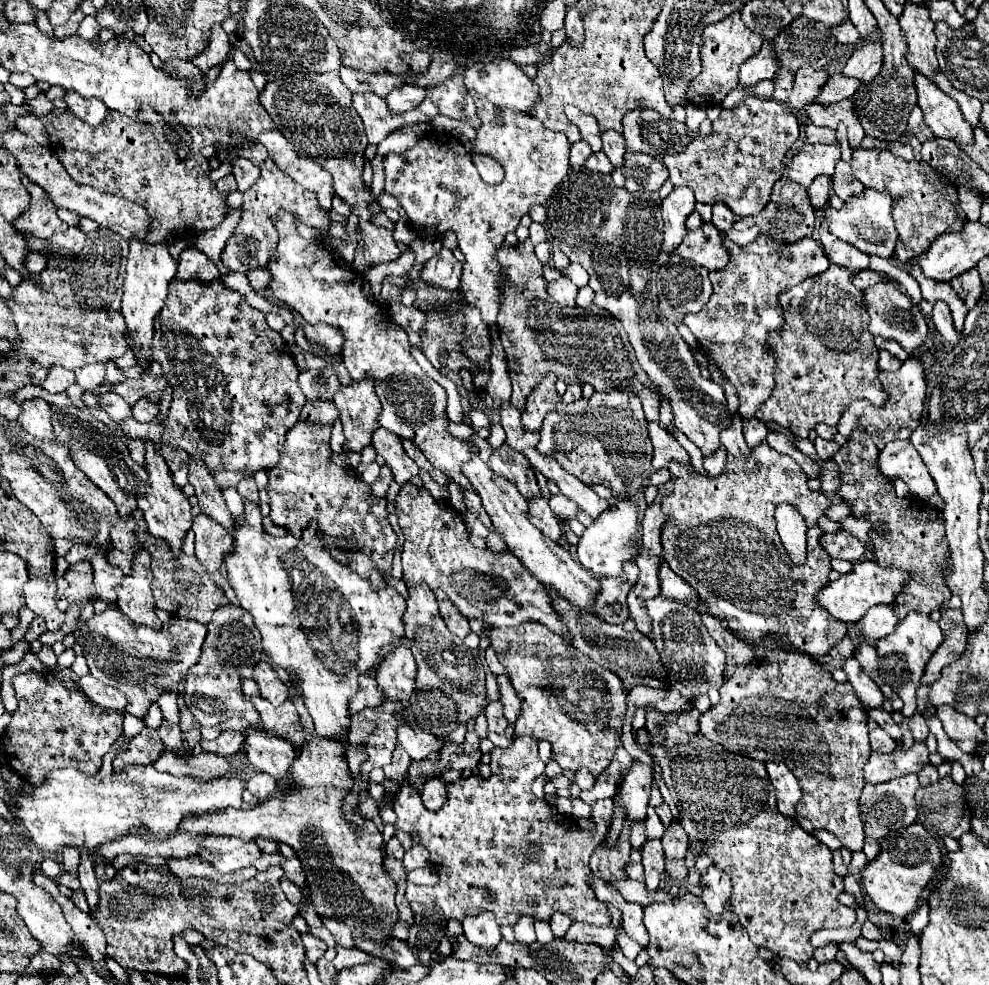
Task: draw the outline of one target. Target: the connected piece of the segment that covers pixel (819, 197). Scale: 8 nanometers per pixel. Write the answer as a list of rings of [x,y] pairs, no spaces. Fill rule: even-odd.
[[[816,177],[812,181],[812,185],[808,187],[808,193],[810,193],[810,199],[812,199],[812,205],[822,209],[828,205],[828,199],[830,199],[830,187],[832,187],[832,177]]]

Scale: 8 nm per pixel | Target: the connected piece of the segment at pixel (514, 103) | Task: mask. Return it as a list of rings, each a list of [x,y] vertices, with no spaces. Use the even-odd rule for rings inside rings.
[[[502,59],[502,61],[488,61],[488,63],[474,63],[472,67],[466,69],[466,77],[464,83],[468,89],[474,89],[478,95],[486,97],[488,101],[492,101],[496,107],[508,107],[508,109],[516,109],[526,113],[534,101],[538,99],[538,85],[524,75],[524,71],[512,63],[510,59]]]

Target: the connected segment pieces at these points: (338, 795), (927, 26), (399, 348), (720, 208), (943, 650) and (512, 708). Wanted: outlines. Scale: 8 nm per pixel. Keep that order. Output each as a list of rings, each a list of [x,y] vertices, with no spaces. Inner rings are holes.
[[[292,677],[290,683],[292,703],[300,715],[306,745],[292,763],[292,789],[288,789],[286,795],[278,793],[254,809],[224,809],[224,813],[212,813],[212,817],[188,817],[184,819],[182,831],[166,839],[138,833],[108,845],[100,845],[96,851],[106,861],[112,861],[122,853],[144,853],[150,857],[190,857],[198,851],[196,841],[204,837],[204,833],[230,835],[244,841],[250,841],[250,837],[276,837],[296,849],[298,859],[304,865],[306,883],[312,891],[312,901],[318,915],[342,919],[352,931],[366,933],[374,941],[382,943],[390,937],[392,925],[398,921],[396,917],[388,917],[392,915],[390,909],[396,909],[396,883],[384,871],[382,833],[370,819],[364,819],[364,825],[354,829],[344,817],[342,801],[350,793],[350,785],[354,785],[352,777],[348,775],[348,763],[344,761],[344,745],[340,745],[340,741],[324,741],[322,737],[316,737],[312,717],[308,715],[304,701],[300,701],[300,689],[296,689],[296,681],[292,681]]]
[[[908,1],[898,21],[910,47],[906,55],[908,63],[914,69],[918,69],[922,75],[932,79],[934,71],[938,71],[938,61],[934,53],[934,45],[936,45],[934,23],[930,21],[928,9],[924,5],[916,5]]]
[[[292,213],[276,215],[276,231],[280,241],[274,249],[268,271],[272,275],[270,289],[276,299],[290,305],[308,323],[324,321],[344,331],[344,365],[354,381],[367,376],[376,379],[376,393],[382,401],[382,413],[378,417],[380,427],[396,433],[402,439],[412,439],[414,445],[428,457],[428,461],[452,477],[462,489],[472,489],[462,473],[462,463],[472,457],[472,445],[468,441],[452,439],[446,433],[446,391],[430,379],[420,365],[410,357],[408,335],[394,327],[390,317],[362,293],[362,277],[348,265],[342,267],[334,261],[334,253],[322,243],[308,243],[296,231],[296,217]]]
[[[716,203],[714,211],[712,211],[712,223],[716,225],[716,229],[720,231],[730,231],[730,227],[734,225],[736,215],[724,205],[724,203]]]
[[[954,609],[944,611],[940,617],[940,627],[944,631],[944,641],[940,649],[936,649],[936,653],[932,655],[932,661],[928,661],[928,669],[924,669],[922,685],[932,685],[938,679],[940,669],[956,661],[966,649],[968,629],[964,627],[960,611],[954,611]]]
[[[496,675],[498,691],[500,691],[500,703],[504,705],[504,715],[508,723],[514,723],[520,715],[520,699],[516,697],[516,691],[506,675]]]

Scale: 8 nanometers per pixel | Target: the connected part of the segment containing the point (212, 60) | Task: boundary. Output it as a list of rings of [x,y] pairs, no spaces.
[[[214,25],[211,29],[210,41],[204,47],[204,53],[198,53],[196,59],[192,59],[192,63],[206,73],[212,65],[222,63],[230,53],[230,43],[228,43],[228,35],[220,25]]]

